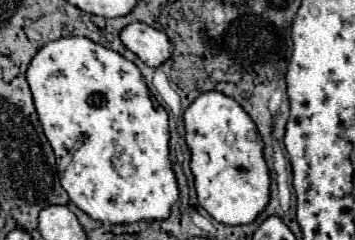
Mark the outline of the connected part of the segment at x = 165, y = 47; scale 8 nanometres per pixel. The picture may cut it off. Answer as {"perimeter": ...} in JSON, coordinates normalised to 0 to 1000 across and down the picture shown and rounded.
{"perimeter":[[[363,96],[341,146],[341,179],[375,213],[408,271],[448,279],[470,238],[482,238],[482,179],[459,129],[442,129],[408,96]]]}

